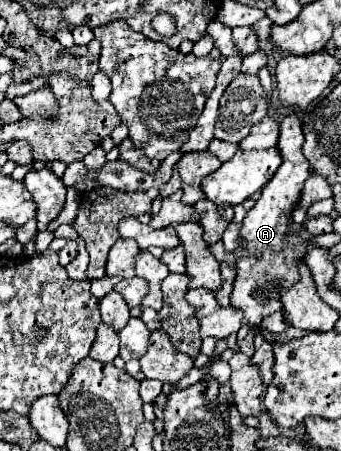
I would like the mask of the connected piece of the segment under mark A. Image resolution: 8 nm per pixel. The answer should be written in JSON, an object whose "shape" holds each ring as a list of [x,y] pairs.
{"shape":[[[289,114],[279,122],[279,140],[275,146],[283,162],[273,174],[273,180],[269,180],[269,184],[261,190],[261,198],[247,212],[241,228],[245,248],[237,252],[237,278],[231,292],[231,306],[243,310],[243,324],[237,332],[237,340],[243,340],[251,328],[261,324],[263,318],[283,308],[279,302],[279,286],[293,286],[299,280],[297,262],[307,252],[307,244],[287,228],[291,208],[299,204],[303,182],[309,176],[309,162],[301,154],[303,132],[297,114]]]}

